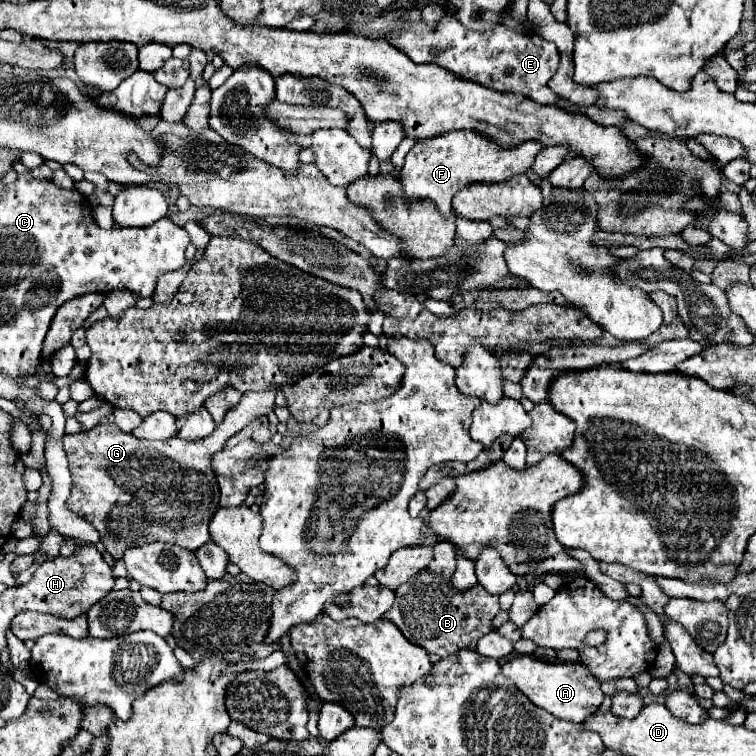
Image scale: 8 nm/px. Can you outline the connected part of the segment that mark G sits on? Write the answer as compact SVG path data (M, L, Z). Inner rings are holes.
M270 387L270 389L264 389L264 391L248 391L248 393L244 393L242 399L240 399L240 403L234 405L234 407L224 415L222 423L212 431L212 435L208 435L206 439L198 439L198 441L184 441L184 439L180 439L178 435L174 435L174 437L170 437L170 439L164 439L164 441L142 441L142 439L132 437L130 433L120 431L114 423L100 423L100 425L96 425L96 427L90 429L90 431L82 431L82 433L76 433L76 435L64 435L64 451L66 451L66 455L68 455L70 473L72 473L72 491L70 491L70 497L68 497L68 501L66 501L68 509L74 511L76 515L88 519L88 521L94 525L94 529L100 533L102 543L104 543L104 547L106 547L108 551L112 549L112 545L114 545L114 551L116 551L116 545L118 545L118 547L122 547L122 545L128 547L128 545L152 543L152 541L164 541L164 543L180 545L180 547L184 547L184 549L188 549L188 551L196 551L198 547L202 547L204 543L210 541L208 523L210 523L212 515L216 513L218 497L220 497L216 477L214 477L214 473L212 473L212 469L210 469L210 457L212 457L216 451L222 449L222 445L226 443L226 439L230 439L234 433L238 433L242 427L246 427L252 419L256 419L256 417L260 417L260 415L266 415L266 413L274 407L274 397L276 397L276 393L278 393L278 387Z

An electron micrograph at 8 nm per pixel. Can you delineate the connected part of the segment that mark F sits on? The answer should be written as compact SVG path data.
M448 131L420 139L406 155L406 163L400 171L400 181L408 199L432 199L436 207L448 215L452 211L452 197L468 183L502 183L516 173L524 173L532 167L540 153L540 141L524 141L514 149L502 149L496 141L478 131Z

